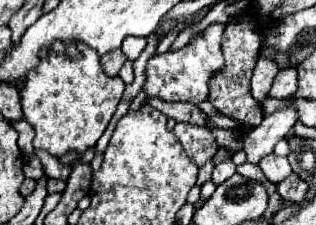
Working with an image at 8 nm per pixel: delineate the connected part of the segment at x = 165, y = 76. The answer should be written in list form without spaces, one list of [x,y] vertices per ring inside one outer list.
[[[212,23],[186,47],[152,55],[146,63],[146,83],[142,87],[146,97],[158,97],[164,101],[186,101],[192,105],[208,101],[208,79],[212,79],[212,75],[216,75],[216,71],[224,67],[224,55],[220,55],[222,35],[224,23]]]

